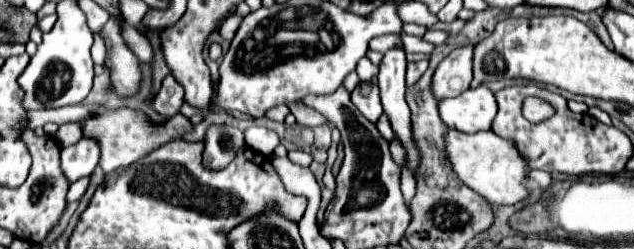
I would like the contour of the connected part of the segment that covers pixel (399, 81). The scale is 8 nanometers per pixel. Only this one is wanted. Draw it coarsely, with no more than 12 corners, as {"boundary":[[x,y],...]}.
{"boundary":[[405,51],[383,55],[383,109],[407,151],[411,171],[419,153],[405,103]]}

